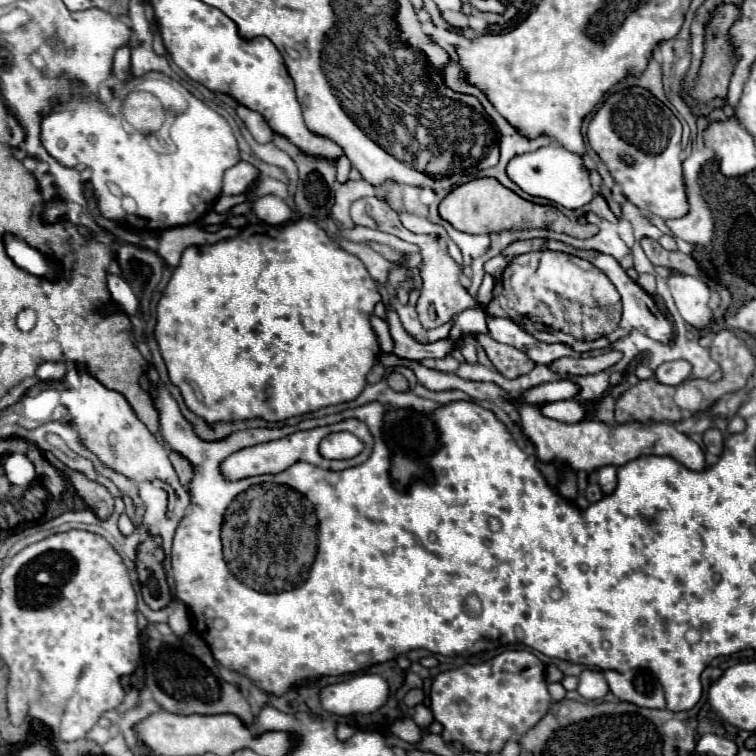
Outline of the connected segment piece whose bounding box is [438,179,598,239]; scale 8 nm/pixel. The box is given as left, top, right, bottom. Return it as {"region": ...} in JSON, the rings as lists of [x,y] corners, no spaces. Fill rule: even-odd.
{"region":[[[472,179],[456,187],[442,199],[442,203],[438,205],[438,213],[454,229],[464,233],[500,233],[500,231],[522,231],[522,229],[536,229],[536,227],[566,233],[576,239],[588,239],[598,233],[596,225],[572,221],[552,205],[536,205],[536,203],[524,201],[510,189],[502,187],[496,179]]]}

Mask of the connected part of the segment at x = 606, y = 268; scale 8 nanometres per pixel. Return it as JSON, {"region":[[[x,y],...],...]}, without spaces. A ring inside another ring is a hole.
{"region":[[[588,251],[588,257],[586,257],[594,267],[598,267],[612,283],[614,283],[614,287],[618,289],[618,293],[622,293],[622,319],[620,319],[620,323],[618,323],[618,331],[614,333],[614,335],[610,335],[610,337],[606,337],[610,343],[614,343],[614,339],[618,339],[622,333],[630,333],[632,329],[638,329],[640,333],[644,333],[644,335],[648,335],[650,339],[654,339],[654,341],[660,341],[660,343],[668,343],[672,337],[674,337],[674,329],[672,329],[672,323],[664,317],[664,313],[658,309],[658,305],[654,303],[654,299],[636,283],[636,281],[632,281],[628,275],[626,275],[626,271],[620,267],[620,263],[614,259],[614,257],[610,257],[610,255],[602,255],[602,253],[596,253],[596,251]]]}

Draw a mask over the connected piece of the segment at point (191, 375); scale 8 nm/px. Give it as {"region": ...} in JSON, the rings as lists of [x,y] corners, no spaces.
{"region":[[[308,219],[290,221],[284,227],[270,227],[266,223],[256,223],[240,229],[238,237],[224,239],[216,245],[202,245],[202,247],[188,247],[182,253],[182,261],[176,267],[172,279],[168,281],[162,299],[156,307],[156,327],[154,337],[160,347],[162,359],[168,367],[170,381],[180,389],[184,405],[198,417],[202,417],[208,425],[214,425],[214,421],[240,421],[240,419],[261,418],[268,422],[282,422],[300,413],[310,413],[320,407],[338,405],[354,401],[366,387],[366,375],[374,367],[374,363],[380,357],[380,345],[378,339],[370,327],[370,315],[374,311],[374,305],[382,301],[378,287],[370,273],[366,271],[364,263],[340,249],[316,223]]]}

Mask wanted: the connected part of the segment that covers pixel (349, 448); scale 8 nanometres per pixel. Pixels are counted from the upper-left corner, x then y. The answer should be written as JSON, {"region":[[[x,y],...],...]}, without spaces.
{"region":[[[330,433],[320,445],[319,451],[326,459],[344,460],[356,457],[362,451],[362,441],[352,433]]]}

